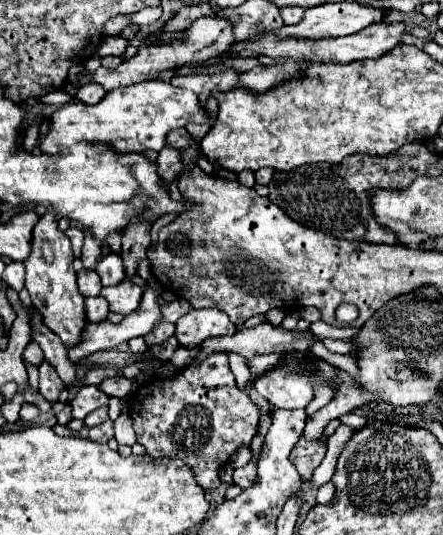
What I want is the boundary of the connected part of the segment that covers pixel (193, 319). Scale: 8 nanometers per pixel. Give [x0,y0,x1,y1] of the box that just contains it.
[175,309,237,349]

